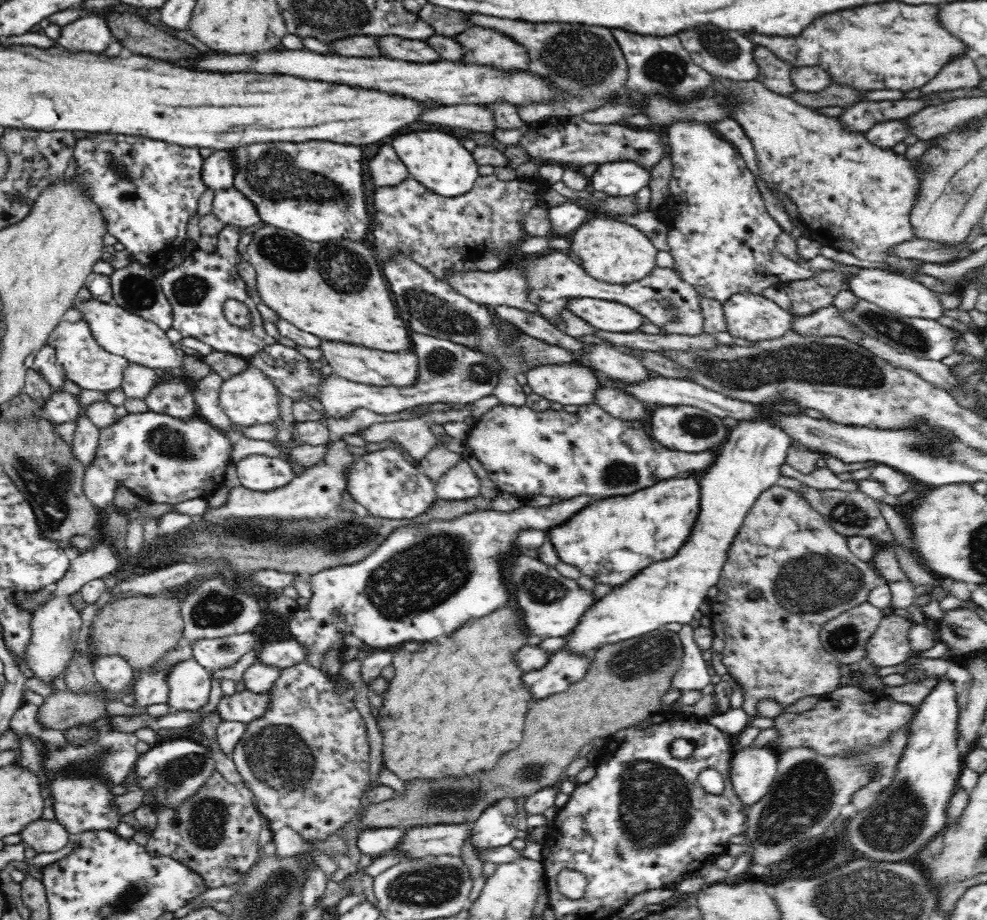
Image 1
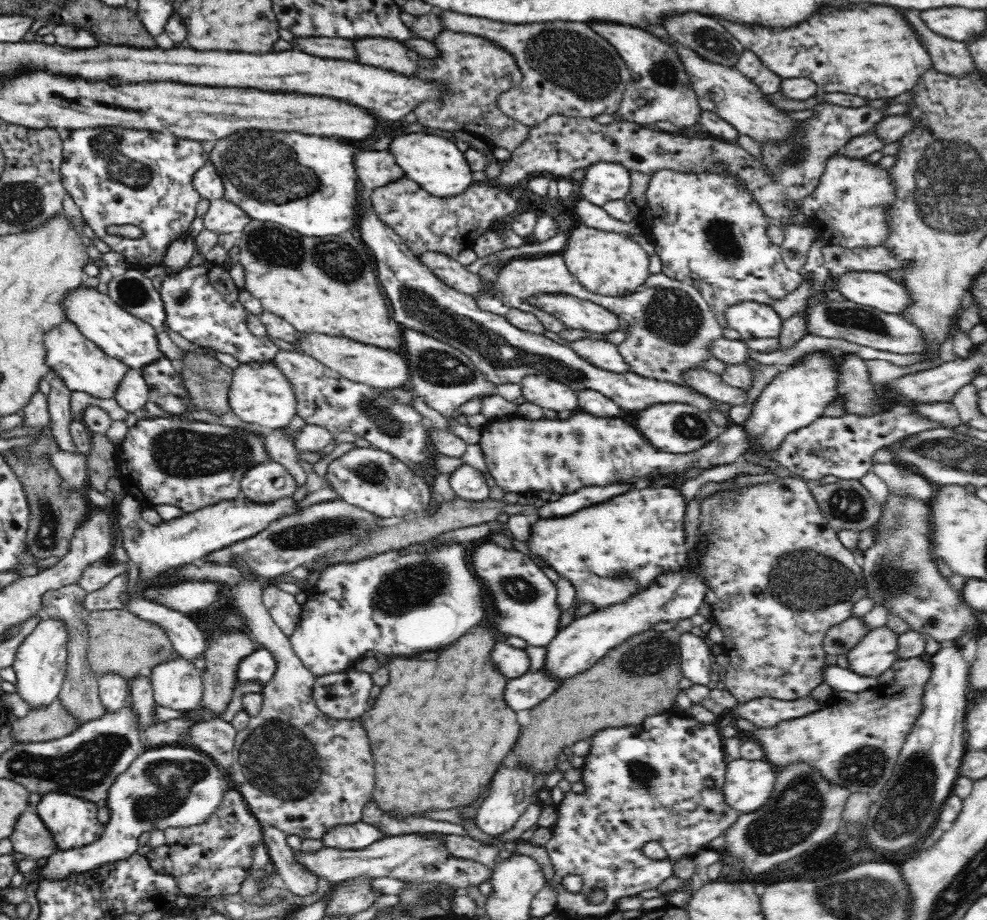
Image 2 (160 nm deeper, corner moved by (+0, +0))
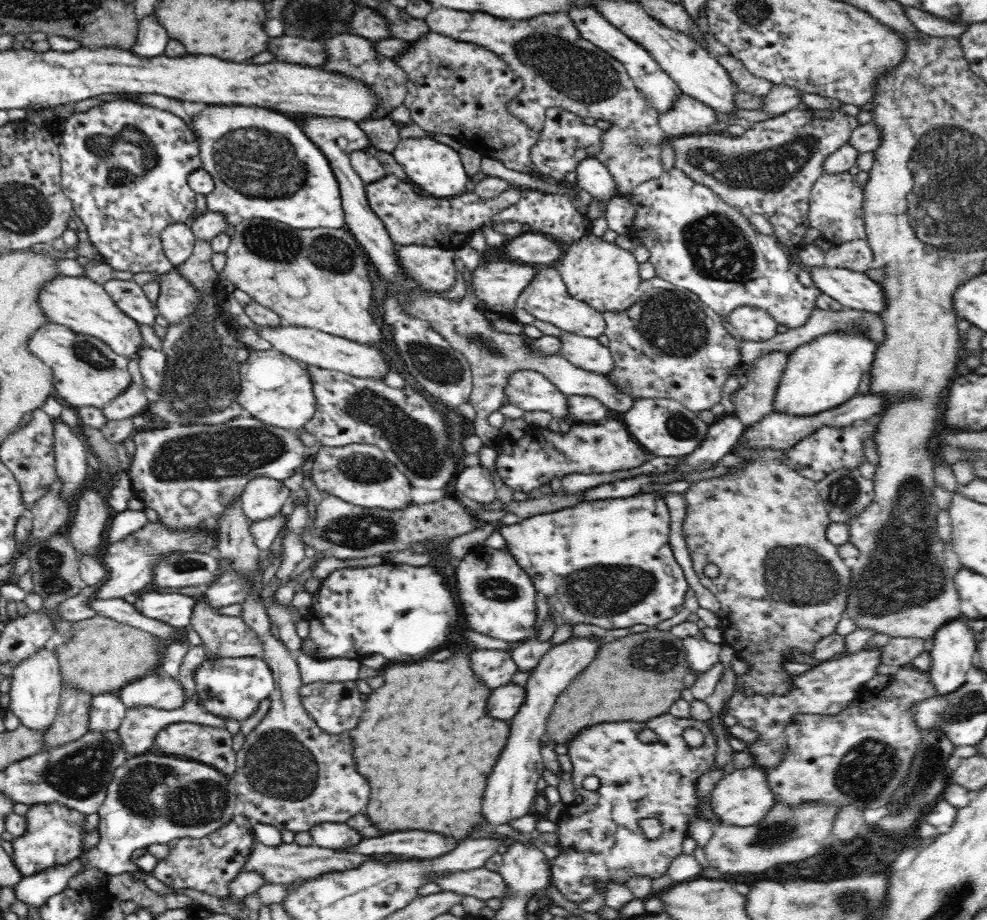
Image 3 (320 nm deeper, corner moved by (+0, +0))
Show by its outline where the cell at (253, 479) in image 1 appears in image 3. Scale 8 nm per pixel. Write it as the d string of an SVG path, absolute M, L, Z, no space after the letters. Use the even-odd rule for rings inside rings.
M266 475L258 476L244 485L240 499L240 510L251 522L260 521L278 514L282 510L282 506L286 504L286 500L292 496L294 494L290 492L290 488L284 484L283 480Z

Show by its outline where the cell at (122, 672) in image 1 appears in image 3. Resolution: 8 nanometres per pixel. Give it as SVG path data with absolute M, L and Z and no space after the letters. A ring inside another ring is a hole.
M116 691L95 694L90 707L90 729L111 731L118 729L126 716L126 705Z

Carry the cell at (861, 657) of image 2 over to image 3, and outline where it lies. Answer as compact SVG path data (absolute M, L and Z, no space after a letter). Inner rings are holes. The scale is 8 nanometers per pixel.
M862 648L854 654L845 653L839 659L822 661L802 676L792 676L795 688L787 696L746 696L740 691L734 693L724 705L724 713L734 716L737 723L760 733L760 740L753 744L742 744L754 756L755 765L766 770L776 768L780 754L784 752L784 730L798 715L833 715L840 712L845 704L855 698L864 683L872 680L883 663L883 648Z

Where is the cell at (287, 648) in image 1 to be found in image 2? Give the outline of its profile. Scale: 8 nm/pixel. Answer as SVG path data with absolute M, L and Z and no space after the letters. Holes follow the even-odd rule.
M260 646L238 664L238 682L254 679L254 681L266 684L274 676L276 666L278 666L278 661L274 653Z

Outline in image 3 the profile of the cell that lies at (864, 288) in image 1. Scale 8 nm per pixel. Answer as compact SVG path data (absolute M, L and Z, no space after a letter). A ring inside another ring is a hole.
M808 267L812 273L814 286L818 287L823 293L838 300L842 307L850 307L858 310L867 310L880 313L887 307L886 291L878 279L876 282L871 280L865 273L854 272L845 268Z

